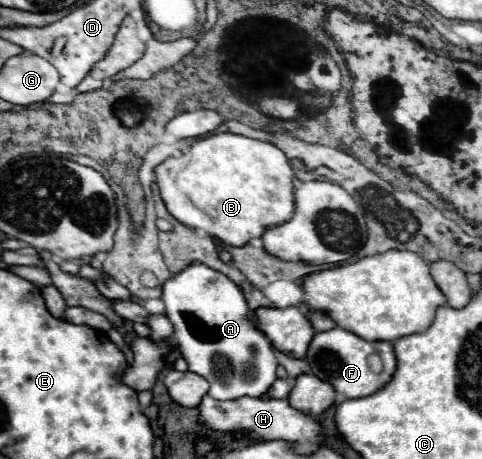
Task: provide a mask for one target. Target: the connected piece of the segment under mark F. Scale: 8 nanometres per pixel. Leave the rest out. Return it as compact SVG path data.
M335 327L331 331L315 333L309 345L309 367L311 373L319 379L331 383L337 393L347 399L357 399L365 395L373 395L389 383L393 377L393 367L397 367L397 359L393 359L393 345L387 341L365 341L351 331Z

